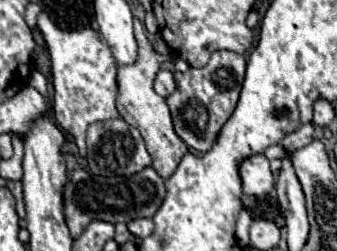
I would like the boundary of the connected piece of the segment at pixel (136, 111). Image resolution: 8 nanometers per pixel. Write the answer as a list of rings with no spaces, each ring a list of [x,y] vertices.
[[[134,19],[134,33],[136,33],[136,41],[138,41],[138,61],[134,65],[126,65],[126,67],[118,67],[118,99],[116,99],[116,107],[118,107],[118,113],[120,117],[136,127],[146,143],[146,149],[148,153],[152,155],[152,167],[156,169],[156,173],[162,177],[162,179],[168,179],[180,159],[188,153],[188,147],[186,143],[176,135],[174,127],[172,127],[172,117],[170,117],[170,109],[166,105],[166,99],[160,97],[152,83],[154,83],[154,77],[160,69],[160,63],[164,61],[164,57],[160,53],[156,53],[150,45],[150,41],[146,39],[146,31],[142,27],[142,23],[138,19]]]

